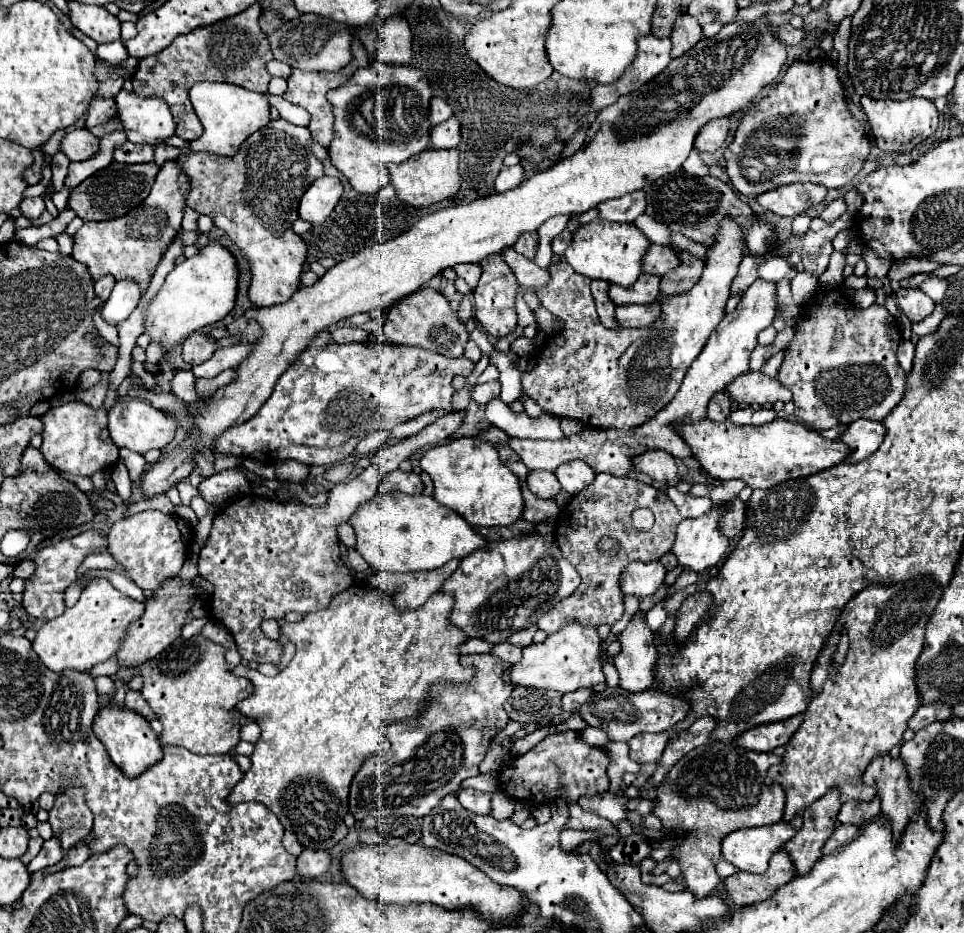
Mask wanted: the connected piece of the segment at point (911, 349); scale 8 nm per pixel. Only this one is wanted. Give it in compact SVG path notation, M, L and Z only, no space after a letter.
M903 339L899 345L899 351L897 351L897 357L899 357L899 363L905 373L909 373L911 365L913 365L913 355L915 355L915 345L911 341Z

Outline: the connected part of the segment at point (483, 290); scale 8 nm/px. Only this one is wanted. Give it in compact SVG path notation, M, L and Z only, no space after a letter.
M501 255L485 257L481 261L483 275L473 291L475 295L475 317L489 335L505 337L515 329L515 315L501 315L501 305L497 305L497 267L501 265Z

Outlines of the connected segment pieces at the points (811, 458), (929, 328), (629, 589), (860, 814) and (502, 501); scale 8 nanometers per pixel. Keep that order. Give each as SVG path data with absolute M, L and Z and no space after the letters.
M705 417L693 423L673 423L671 427L693 449L693 459L699 461L707 475L721 481L739 479L751 489L771 489L787 479L825 471L843 463L849 455L849 449L839 441L823 439L813 429L789 419L775 419L765 425L735 425L731 421L715 423Z
M937 305L937 307L935 307L935 311L931 313L931 317L927 317L927 319L925 319L925 321L921 321L921 323L913 323L913 333L917 333L919 337L933 333L933 331L937 329L937 325L941 323L941 319L943 319L943 317L945 317L945 307Z
M633 561L633 565L627 565L625 571L621 573L619 585L623 595L635 595L635 597L653 595L663 583L665 571L667 569L659 561L651 561L651 563Z
M877 795L869 803L847 801L847 803L843 803L843 807L837 815L837 825L845 825L845 823L863 825L863 823L873 821L873 817L877 817L879 813L881 813L881 807L879 807L879 797Z
M459 437L431 447L421 457L419 465L435 483L433 497L441 505L447 505L449 509L459 513L473 527L513 525L523 513L519 479L501 463L493 443L481 437Z

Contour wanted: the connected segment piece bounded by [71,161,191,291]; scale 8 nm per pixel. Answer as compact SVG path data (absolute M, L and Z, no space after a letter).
M167 161L161 167L149 197L141 207L133 209L133 213L127 213L125 217L113 221L91 221L81 225L73 237L73 259L85 263L95 281L103 275L113 275L117 281L133 277L135 281L141 281L141 287L145 291L165 249L181 229L185 199L189 191L189 177L179 169L177 161Z

